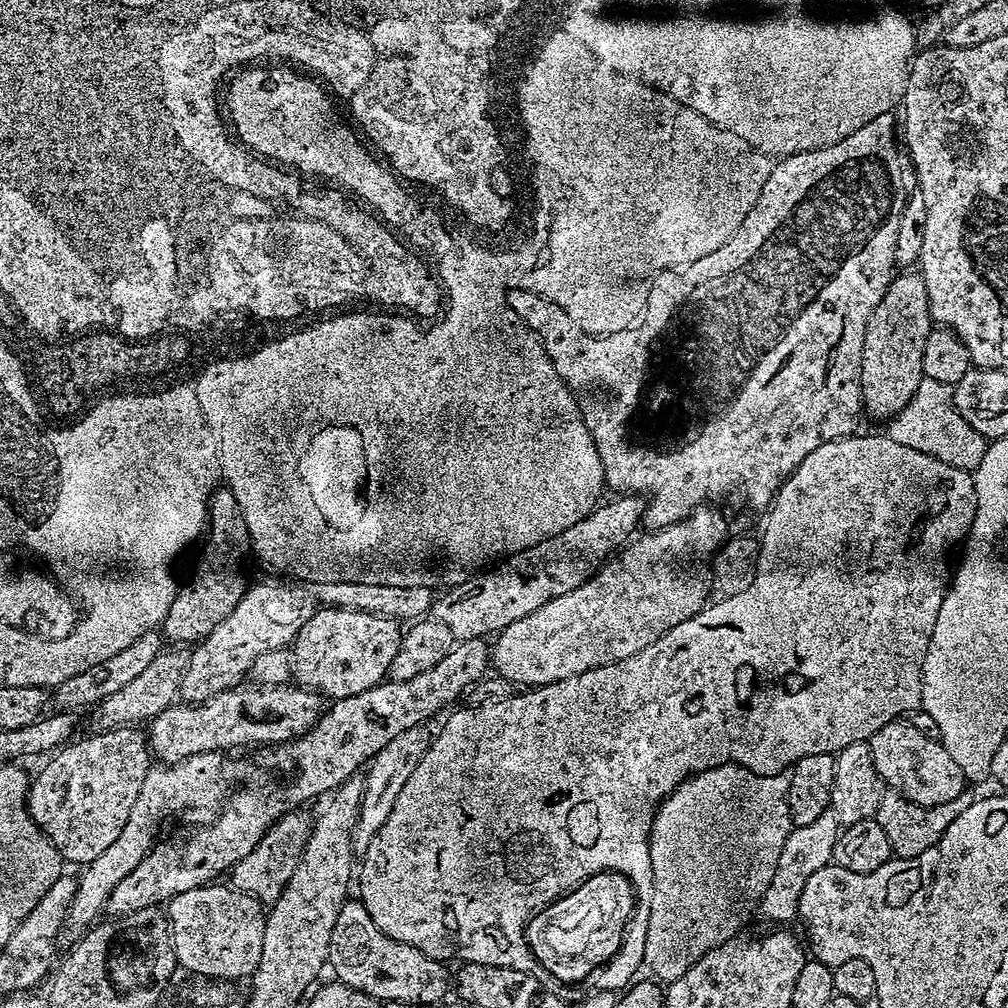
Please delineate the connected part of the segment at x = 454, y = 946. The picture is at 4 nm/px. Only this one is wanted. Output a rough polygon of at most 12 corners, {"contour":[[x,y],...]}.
{"contour":[[826,442],[756,577],[449,711],[358,864],[374,926],[524,937],[651,885],[661,800],[920,707],[972,472]]}

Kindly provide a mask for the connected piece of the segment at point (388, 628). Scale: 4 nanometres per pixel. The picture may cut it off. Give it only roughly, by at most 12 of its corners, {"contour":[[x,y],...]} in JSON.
{"contour":[[317,607],[294,680],[341,700],[388,676],[391,616]]}

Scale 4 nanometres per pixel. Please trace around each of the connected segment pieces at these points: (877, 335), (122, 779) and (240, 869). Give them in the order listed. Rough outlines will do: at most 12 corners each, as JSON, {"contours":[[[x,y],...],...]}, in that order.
{"contours":[[[897,275],[862,342],[864,412],[891,422],[924,379],[923,275]],[[139,727],[63,745],[32,821],[77,866],[113,842],[150,767]],[[288,810],[230,869],[231,883],[271,906],[308,840]]]}

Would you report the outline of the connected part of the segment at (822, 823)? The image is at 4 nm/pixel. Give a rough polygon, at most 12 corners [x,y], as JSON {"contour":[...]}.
{"contour":[[831,814],[793,827],[764,895],[766,919],[797,919],[802,886],[832,863]]}

